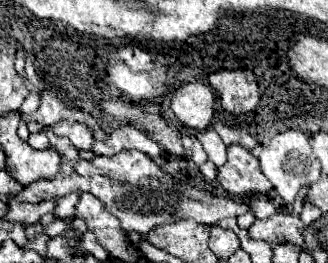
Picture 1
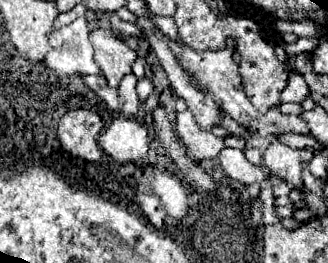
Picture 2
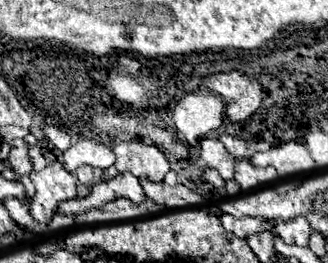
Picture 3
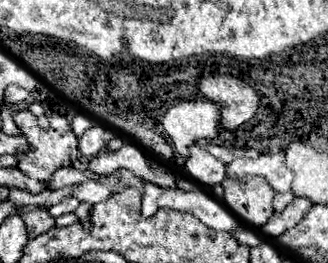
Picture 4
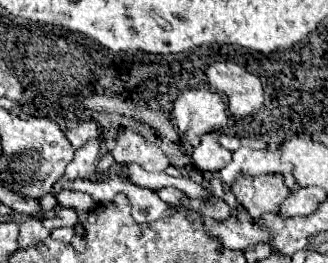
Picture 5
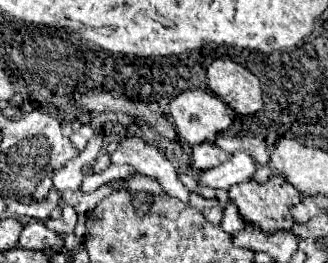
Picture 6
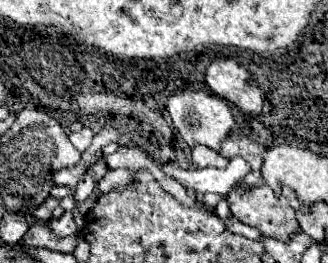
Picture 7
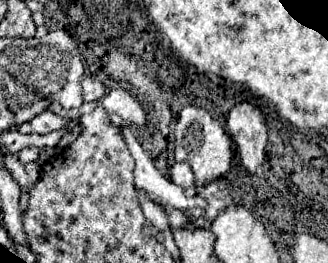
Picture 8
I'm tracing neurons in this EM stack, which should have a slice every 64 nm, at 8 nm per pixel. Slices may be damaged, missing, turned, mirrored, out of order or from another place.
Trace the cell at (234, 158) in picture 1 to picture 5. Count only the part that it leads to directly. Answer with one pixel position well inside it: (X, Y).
(256, 195)

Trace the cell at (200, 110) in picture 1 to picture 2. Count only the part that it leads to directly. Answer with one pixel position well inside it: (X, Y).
(125, 139)

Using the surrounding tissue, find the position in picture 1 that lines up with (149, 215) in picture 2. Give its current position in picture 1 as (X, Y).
(139, 50)

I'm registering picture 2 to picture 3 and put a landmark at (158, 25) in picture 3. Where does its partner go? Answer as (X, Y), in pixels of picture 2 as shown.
(107, 230)

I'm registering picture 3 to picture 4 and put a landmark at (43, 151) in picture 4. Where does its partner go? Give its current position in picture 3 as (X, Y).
(43, 192)

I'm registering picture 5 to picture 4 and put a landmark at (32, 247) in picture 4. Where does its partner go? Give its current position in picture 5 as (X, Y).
(26, 256)

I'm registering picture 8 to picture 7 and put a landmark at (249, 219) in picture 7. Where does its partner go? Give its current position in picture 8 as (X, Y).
(183, 252)

